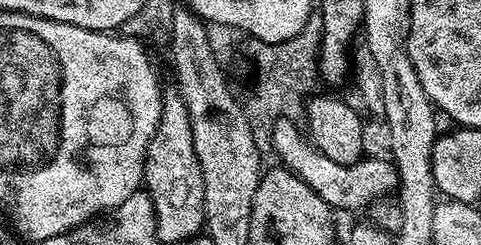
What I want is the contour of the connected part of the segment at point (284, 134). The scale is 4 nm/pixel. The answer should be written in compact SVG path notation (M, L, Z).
M281 120L273 127L271 146L276 147L276 153L280 156L279 164L284 166L298 179L306 183L311 191L321 197L333 210L360 209L367 210L372 201L387 198L397 192L400 184L400 176L391 160L369 156L353 165L346 163L334 163L334 159L326 159L311 140L302 132L301 126L295 120Z

